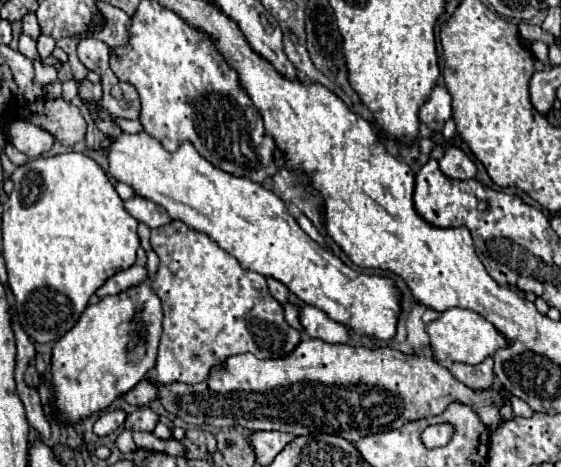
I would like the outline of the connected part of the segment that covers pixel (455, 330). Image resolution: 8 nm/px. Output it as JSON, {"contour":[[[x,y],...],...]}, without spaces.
{"contour":[[[458,307],[444,311],[436,321],[428,323],[426,333],[430,337],[430,349],[436,357],[436,361],[440,361],[440,363],[460,361],[460,363],[468,363],[468,365],[478,365],[488,355],[494,355],[494,351],[498,347],[506,345],[506,339],[494,329],[492,323],[488,323],[484,317],[480,317],[474,311],[458,309]]]}

